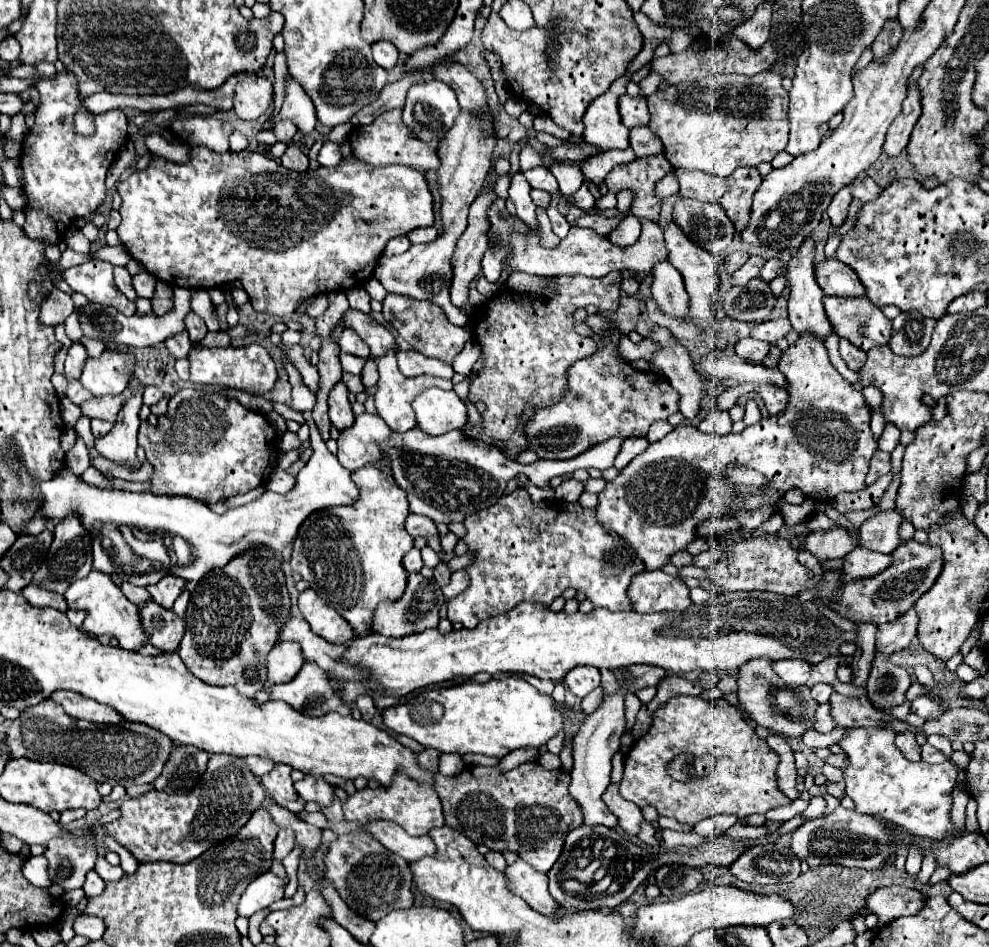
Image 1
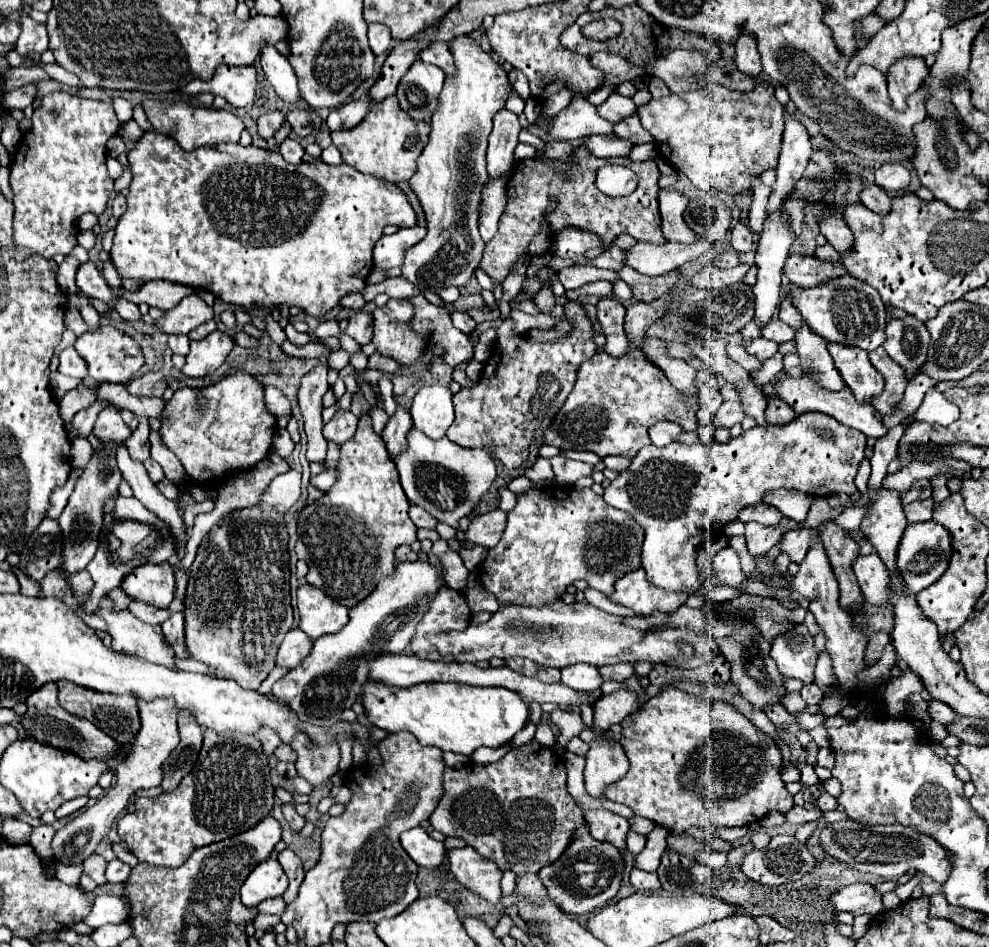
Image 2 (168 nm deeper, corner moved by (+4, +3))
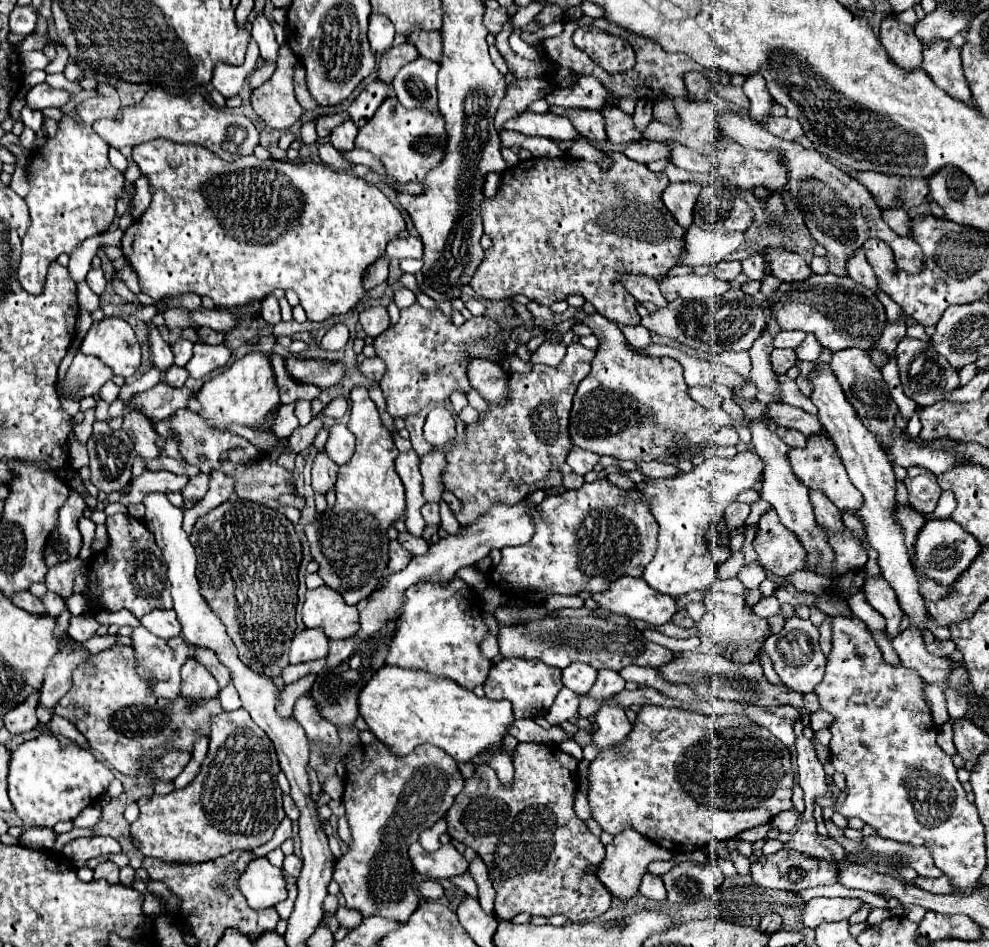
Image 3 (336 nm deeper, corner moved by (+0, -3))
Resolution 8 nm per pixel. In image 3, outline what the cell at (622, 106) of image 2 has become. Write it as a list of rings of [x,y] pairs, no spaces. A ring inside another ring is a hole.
[[[550,105],[552,113],[568,115],[570,121],[574,121],[574,127],[578,133],[592,141],[604,141],[606,139],[606,121],[602,111],[588,111],[588,109],[562,109],[556,105]]]

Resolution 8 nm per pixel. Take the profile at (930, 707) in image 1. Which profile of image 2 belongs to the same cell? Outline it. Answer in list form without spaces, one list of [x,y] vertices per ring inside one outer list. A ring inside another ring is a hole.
[[[932,701],[928,705],[928,713],[930,713],[930,717],[934,721],[938,721],[938,723],[942,723],[946,727],[956,719],[956,713],[950,711],[950,707],[946,707],[946,703],[938,703],[938,701]]]

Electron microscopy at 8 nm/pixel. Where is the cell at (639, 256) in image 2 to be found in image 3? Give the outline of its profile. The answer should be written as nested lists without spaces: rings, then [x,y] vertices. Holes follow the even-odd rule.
[[[690,227],[684,239],[684,249],[676,265],[696,267],[696,265],[716,265],[726,259],[732,251],[736,251],[744,243],[744,233],[728,233],[728,231],[702,231],[698,227]]]

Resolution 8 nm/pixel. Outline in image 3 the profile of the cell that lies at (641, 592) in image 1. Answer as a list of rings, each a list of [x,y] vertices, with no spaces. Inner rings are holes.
[[[620,577],[610,585],[610,591],[594,593],[592,599],[612,613],[642,619],[654,627],[670,623],[678,611],[672,597],[654,591],[642,577]]]

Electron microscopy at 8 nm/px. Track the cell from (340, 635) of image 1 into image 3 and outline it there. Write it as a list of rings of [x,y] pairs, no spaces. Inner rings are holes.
[[[322,585],[306,591],[302,621],[308,629],[322,629],[328,639],[346,639],[358,631],[358,607],[346,605],[334,589]]]

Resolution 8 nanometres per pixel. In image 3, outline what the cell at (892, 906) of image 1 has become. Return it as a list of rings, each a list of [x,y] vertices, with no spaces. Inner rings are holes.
[[[816,897],[806,903],[802,921],[808,927],[818,927],[824,921],[844,921],[862,907],[862,899],[824,899]]]

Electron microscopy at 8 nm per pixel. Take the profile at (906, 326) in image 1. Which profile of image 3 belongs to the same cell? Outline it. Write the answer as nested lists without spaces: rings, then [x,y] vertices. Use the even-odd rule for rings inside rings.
[[[904,337],[896,347],[896,363],[898,363],[898,369],[900,369],[900,381],[902,381],[904,393],[912,401],[916,401],[916,405],[920,405],[920,407],[934,405],[950,389],[956,389],[958,383],[960,383],[958,371],[950,369],[950,365],[946,365],[946,361],[940,361],[940,355],[936,353],[932,343],[928,343],[928,341]]]

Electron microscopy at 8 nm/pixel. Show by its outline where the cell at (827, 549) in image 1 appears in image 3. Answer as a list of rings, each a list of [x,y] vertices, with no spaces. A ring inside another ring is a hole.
[[[774,509],[766,511],[758,521],[758,535],[754,539],[754,549],[758,553],[764,569],[788,577],[794,571],[804,569],[806,551],[798,537],[780,525]]]

